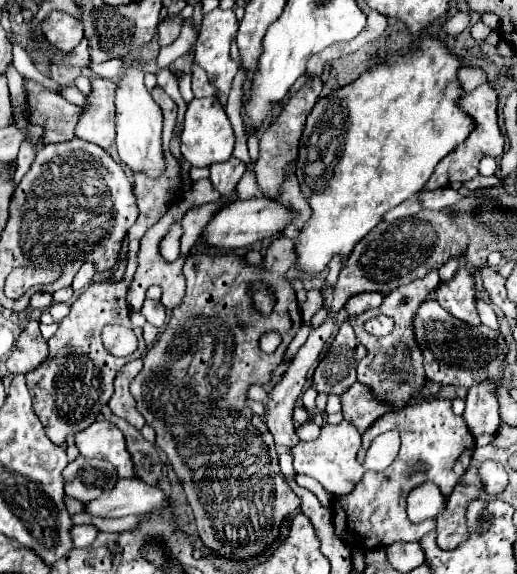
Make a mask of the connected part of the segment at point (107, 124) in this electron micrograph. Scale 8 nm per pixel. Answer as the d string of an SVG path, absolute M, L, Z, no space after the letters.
M94 77L92 93L86 95L86 105L82 107L76 137L108 149L114 143L114 81Z

